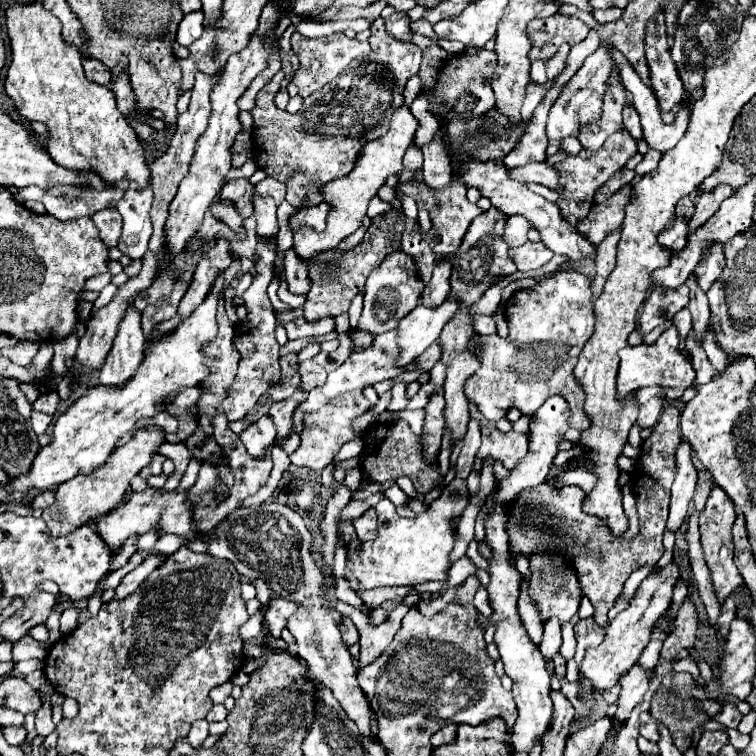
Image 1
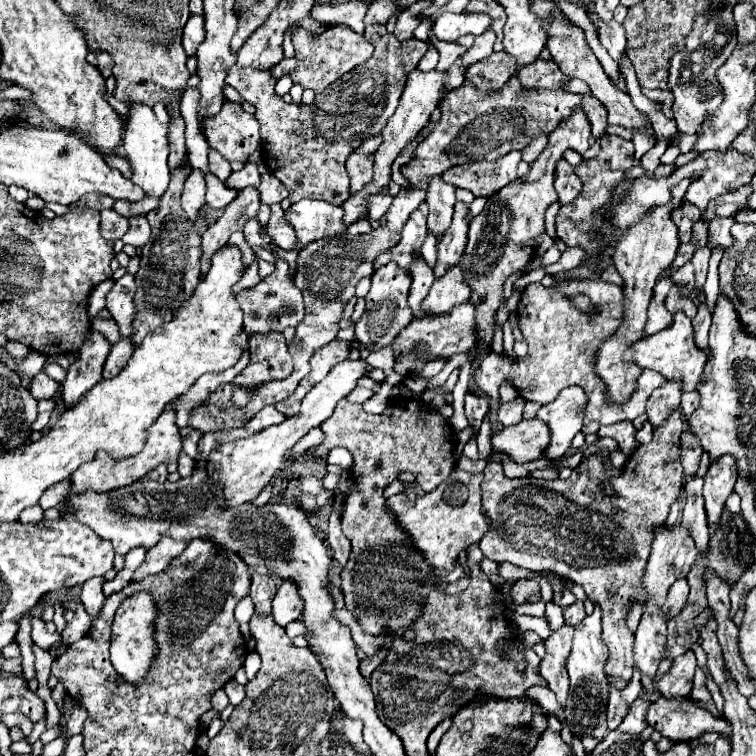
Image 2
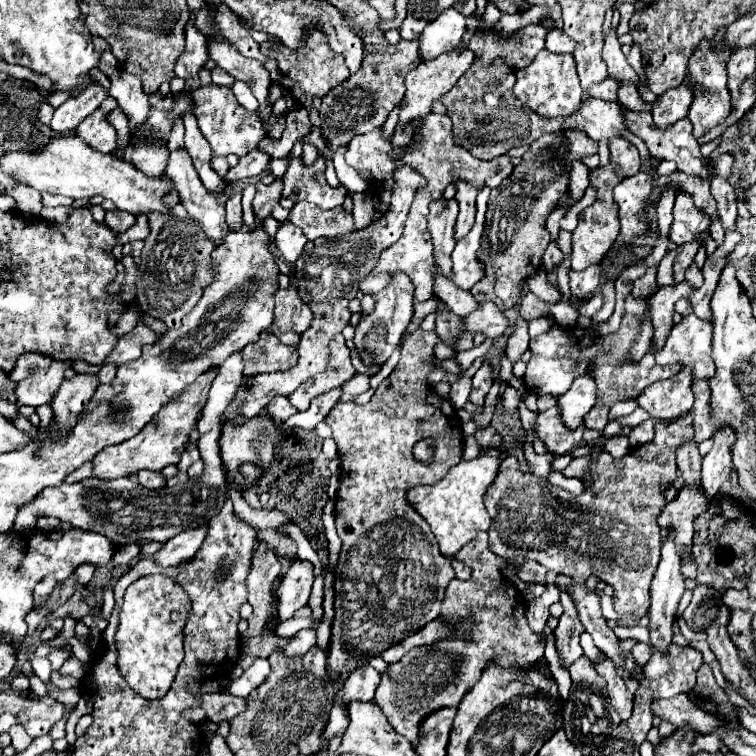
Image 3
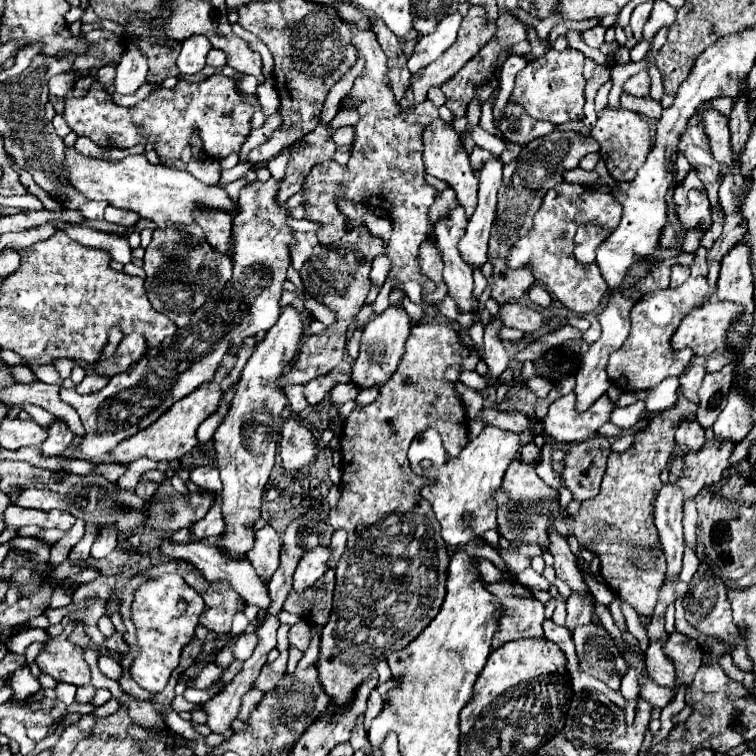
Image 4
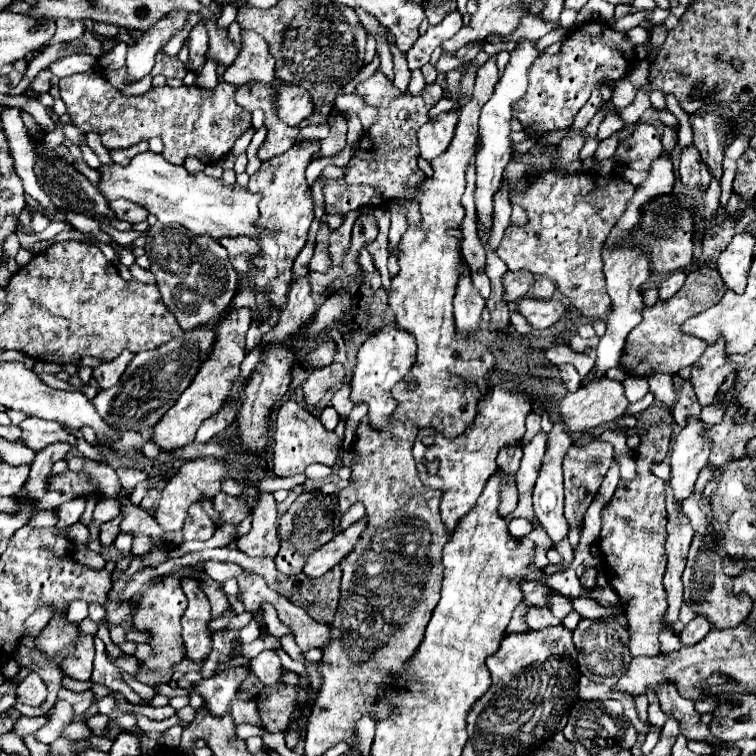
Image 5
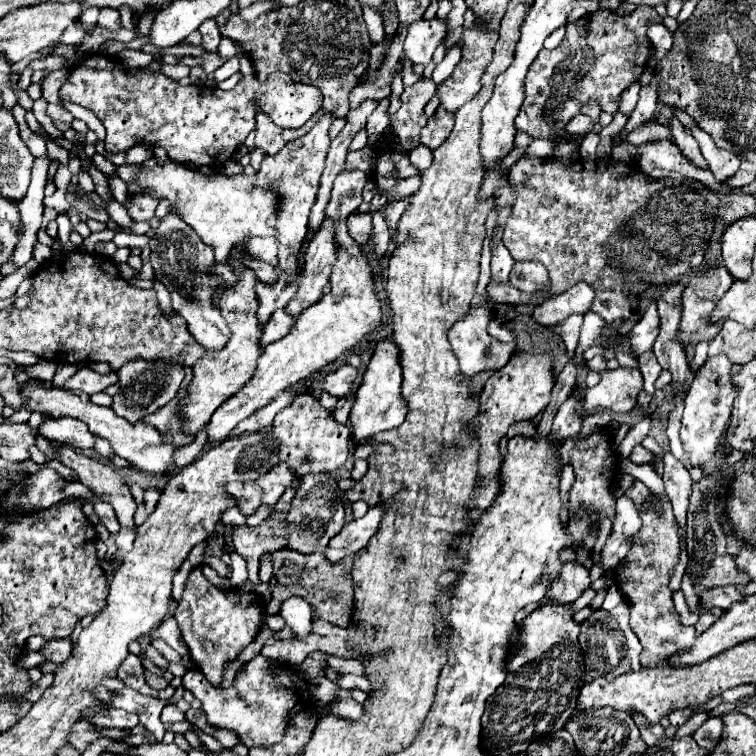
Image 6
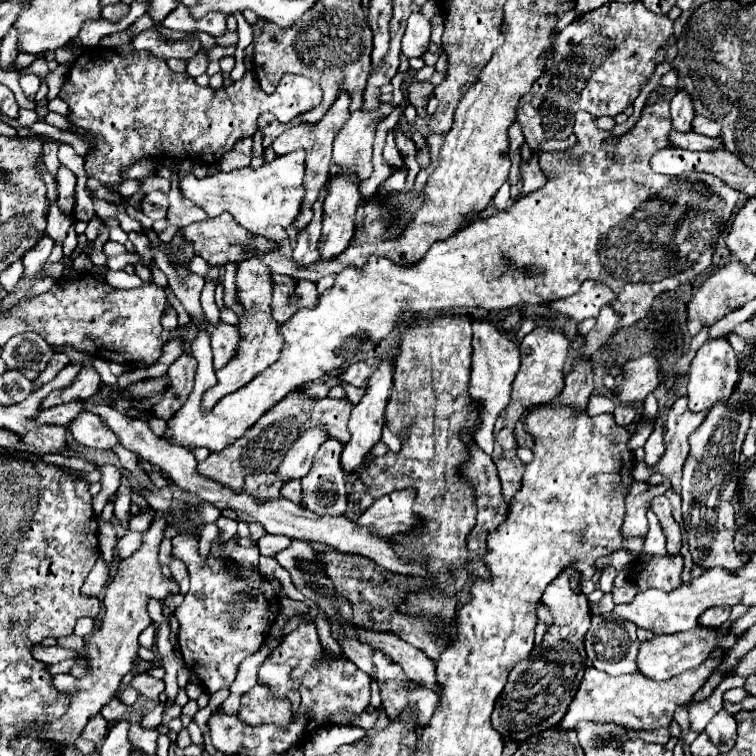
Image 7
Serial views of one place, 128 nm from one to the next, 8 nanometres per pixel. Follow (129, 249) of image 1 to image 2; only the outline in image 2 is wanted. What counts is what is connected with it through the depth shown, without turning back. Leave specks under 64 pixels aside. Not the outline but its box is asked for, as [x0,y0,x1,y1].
[122,104,170,248]

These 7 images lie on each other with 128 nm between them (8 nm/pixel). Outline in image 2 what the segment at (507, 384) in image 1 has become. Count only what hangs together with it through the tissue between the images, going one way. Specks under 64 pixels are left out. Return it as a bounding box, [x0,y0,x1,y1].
[476,278,666,426]

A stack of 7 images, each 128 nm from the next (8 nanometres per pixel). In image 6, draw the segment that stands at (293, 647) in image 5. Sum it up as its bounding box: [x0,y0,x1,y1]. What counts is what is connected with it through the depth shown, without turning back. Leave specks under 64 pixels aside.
[326,667,371,694]

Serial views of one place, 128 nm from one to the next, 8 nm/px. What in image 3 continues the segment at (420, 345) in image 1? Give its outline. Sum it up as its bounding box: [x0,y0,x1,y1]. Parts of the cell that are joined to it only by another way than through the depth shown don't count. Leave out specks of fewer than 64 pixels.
[452,188,490,290]

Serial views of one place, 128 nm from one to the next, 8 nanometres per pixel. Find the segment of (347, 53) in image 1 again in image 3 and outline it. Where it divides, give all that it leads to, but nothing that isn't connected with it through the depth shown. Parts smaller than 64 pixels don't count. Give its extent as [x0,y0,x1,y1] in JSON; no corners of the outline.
[260,32,350,110]

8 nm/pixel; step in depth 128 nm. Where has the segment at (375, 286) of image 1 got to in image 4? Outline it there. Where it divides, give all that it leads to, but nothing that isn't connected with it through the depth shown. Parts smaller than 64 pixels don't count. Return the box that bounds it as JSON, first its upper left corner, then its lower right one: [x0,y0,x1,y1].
[352,306,410,388]

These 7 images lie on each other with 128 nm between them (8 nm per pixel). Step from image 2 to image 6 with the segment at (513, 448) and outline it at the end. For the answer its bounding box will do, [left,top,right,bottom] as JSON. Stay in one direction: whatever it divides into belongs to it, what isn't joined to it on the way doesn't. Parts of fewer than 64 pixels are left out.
[584,368,644,412]

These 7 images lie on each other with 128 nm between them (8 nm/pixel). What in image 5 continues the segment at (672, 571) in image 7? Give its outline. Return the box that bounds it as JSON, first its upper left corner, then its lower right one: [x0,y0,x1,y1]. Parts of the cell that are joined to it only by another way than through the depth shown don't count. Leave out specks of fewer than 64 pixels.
[600,424,672,656]

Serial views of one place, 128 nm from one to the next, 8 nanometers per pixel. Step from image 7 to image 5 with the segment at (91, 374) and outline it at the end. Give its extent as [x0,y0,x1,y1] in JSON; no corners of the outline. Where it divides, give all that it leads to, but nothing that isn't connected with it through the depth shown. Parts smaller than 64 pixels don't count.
[94,352,134,388]

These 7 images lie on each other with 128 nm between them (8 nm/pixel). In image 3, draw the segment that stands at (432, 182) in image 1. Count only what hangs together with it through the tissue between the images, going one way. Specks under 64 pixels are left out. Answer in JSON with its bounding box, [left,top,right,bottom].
[428,200,458,280]

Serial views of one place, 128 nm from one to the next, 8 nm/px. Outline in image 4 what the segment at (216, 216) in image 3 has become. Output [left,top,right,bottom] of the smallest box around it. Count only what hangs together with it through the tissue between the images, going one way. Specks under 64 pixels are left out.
[196,210,232,256]

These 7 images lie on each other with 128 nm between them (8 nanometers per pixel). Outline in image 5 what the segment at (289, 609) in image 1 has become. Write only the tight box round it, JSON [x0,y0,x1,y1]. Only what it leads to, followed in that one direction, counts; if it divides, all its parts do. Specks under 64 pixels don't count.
[304,518,368,578]

